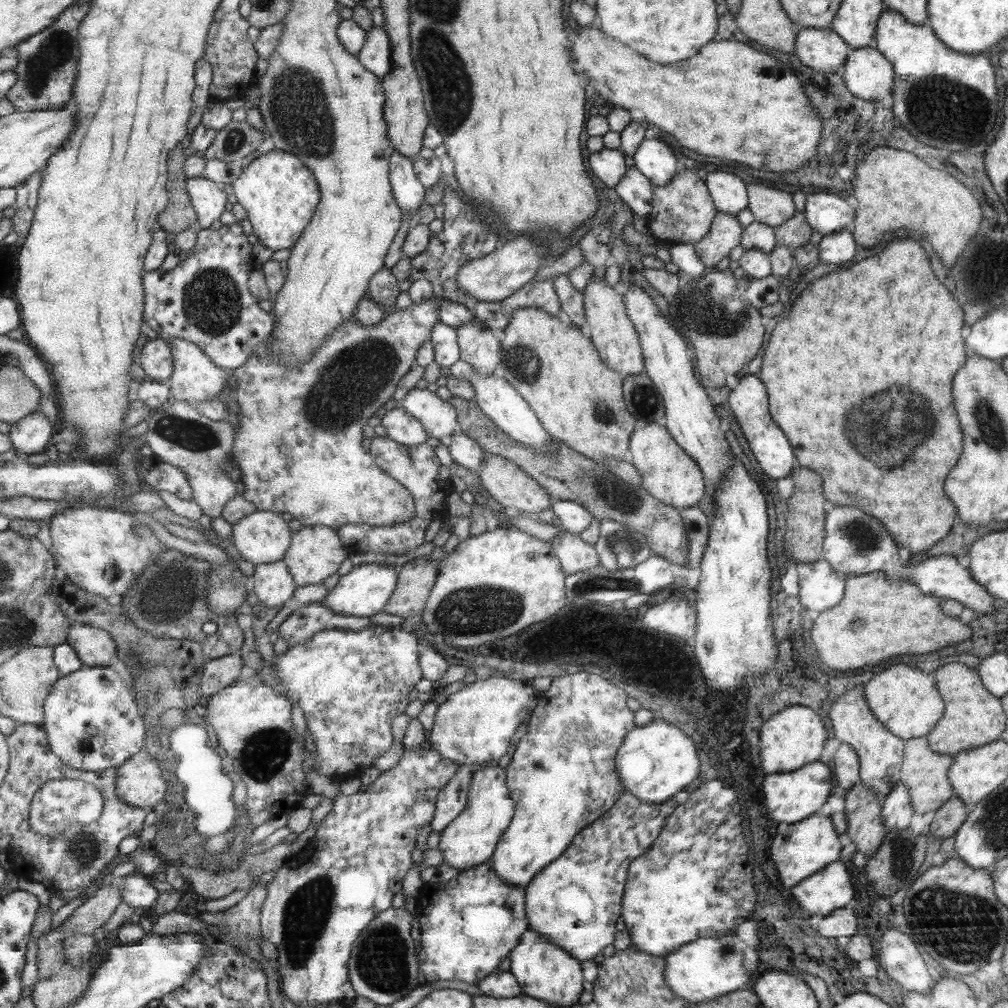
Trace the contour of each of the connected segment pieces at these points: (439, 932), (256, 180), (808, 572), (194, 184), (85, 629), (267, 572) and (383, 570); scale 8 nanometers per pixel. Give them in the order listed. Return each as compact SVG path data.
M483 862L465 870L455 877L438 883L424 883L413 900L417 921L419 921L420 950L418 960L418 986L435 980L461 980L475 985L497 970L497 964L510 954L522 934L529 929L526 920L526 889L503 882L497 873Z
M277 149L253 159L230 185L233 196L247 214L257 242L272 251L291 249L309 226L321 202L318 181L310 169L301 164L294 153Z
M816 560L812 563L800 562L797 564L799 579L799 600L809 610L823 612L833 608L841 596L845 580L840 573L825 560Z
M186 178L186 191L190 195L190 203L197 213L196 228L207 229L215 222L225 206L225 194L215 186L215 182L206 178Z
M91 625L72 626L68 643L75 648L87 667L109 664L117 652L117 644L110 632Z
M283 560L254 565L252 578L252 592L264 608L281 606L292 598L297 588Z
M384 563L355 565L345 575L339 576L337 584L327 593L321 604L343 616L369 617L385 610L386 603L397 587L397 578L398 572Z

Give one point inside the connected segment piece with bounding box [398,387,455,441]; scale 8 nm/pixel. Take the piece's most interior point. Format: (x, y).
(438, 417)

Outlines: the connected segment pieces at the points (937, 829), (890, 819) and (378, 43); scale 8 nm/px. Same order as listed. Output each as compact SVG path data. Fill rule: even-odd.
M956 796L948 799L935 812L933 821L929 825L929 832L939 840L946 839L965 823L968 812L969 807Z
M901 782L881 801L881 806L882 822L887 831L892 828L904 829L910 825L914 812L911 810L909 790Z
M378 27L366 30L364 41L356 57L359 64L376 77L382 78L389 72L391 70L390 48L385 31Z

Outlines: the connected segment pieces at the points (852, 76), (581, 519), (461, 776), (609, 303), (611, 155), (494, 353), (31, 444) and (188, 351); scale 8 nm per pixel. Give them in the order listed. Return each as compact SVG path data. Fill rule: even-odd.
M873 46L851 49L846 62L839 68L839 74L855 98L880 102L892 94L893 65Z
M554 499L550 503L550 508L559 518L559 527L574 535L583 532L594 521L592 514L576 502Z
M460 765L454 779L439 792L434 819L429 827L435 832L440 832L448 827L465 809L470 794L473 772L467 765Z
M589 277L582 290L582 304L587 323L586 335L594 344L603 364L619 376L637 376L645 370L645 357L633 322L627 317L620 287L610 287L605 280Z
M601 149L587 156L589 170L607 187L614 187L625 174L624 154L617 149Z
M475 320L454 330L459 358L467 361L479 376L495 374L495 368L501 363L501 356L497 350L499 342L491 334L491 330Z
M36 412L11 426L13 450L21 457L43 452L58 429L46 414Z
M167 339L171 354L174 357L174 371L166 383L172 400L205 402L206 400L221 399L227 378L231 371L223 370L213 365L210 357L202 352L197 345L187 340Z

